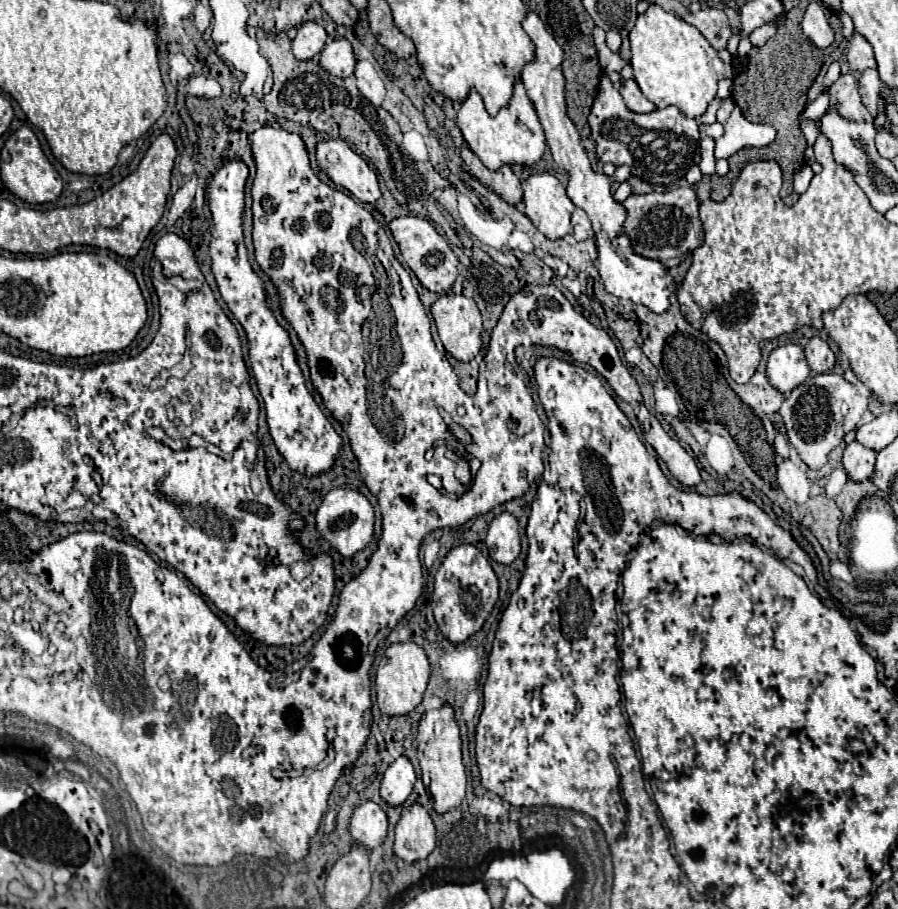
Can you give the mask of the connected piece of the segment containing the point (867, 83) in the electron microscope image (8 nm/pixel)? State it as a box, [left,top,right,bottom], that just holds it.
[858,70,882,116]

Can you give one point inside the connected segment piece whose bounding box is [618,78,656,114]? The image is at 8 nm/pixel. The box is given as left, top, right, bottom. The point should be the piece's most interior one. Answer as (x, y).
(636, 101)

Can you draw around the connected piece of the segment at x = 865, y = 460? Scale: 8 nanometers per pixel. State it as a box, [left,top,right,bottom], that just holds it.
[842,442,876,482]

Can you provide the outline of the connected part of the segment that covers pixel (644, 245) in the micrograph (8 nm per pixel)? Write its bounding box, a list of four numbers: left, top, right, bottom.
[624,186,704,268]

